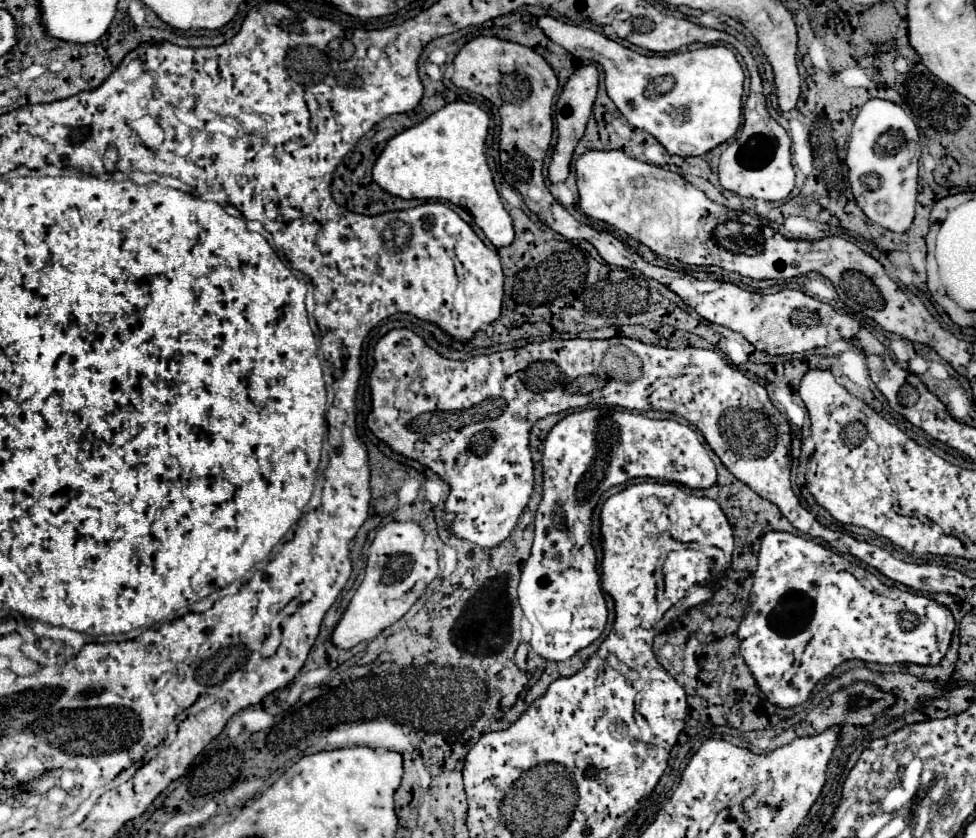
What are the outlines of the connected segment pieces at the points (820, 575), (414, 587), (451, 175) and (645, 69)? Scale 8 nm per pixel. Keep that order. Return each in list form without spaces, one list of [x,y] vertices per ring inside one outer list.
[[[778,531],[767,532],[761,539],[757,571],[743,620],[754,620],[754,626],[744,626],[744,636],[738,636],[742,658],[766,700],[780,708],[804,704],[814,686],[846,660],[938,666],[950,648],[956,628],[954,616],[946,606],[926,596],[886,586],[868,570],[814,540]]]
[[[390,522],[376,532],[376,538],[370,544],[364,580],[352,596],[344,616],[332,630],[330,640],[336,648],[350,650],[364,640],[374,640],[384,628],[402,618],[420,598],[424,588],[434,580],[438,572],[436,552],[426,552],[422,548],[422,542],[424,532],[416,522]]]
[[[450,102],[444,108],[440,108],[438,112],[430,114],[426,120],[422,120],[420,124],[402,130],[400,134],[396,134],[386,148],[382,150],[380,158],[374,164],[372,170],[372,178],[374,182],[388,194],[398,196],[398,198],[418,198],[418,200],[444,200],[444,202],[452,202],[464,210],[468,210],[476,222],[478,228],[482,228],[482,232],[486,234],[486,238],[496,246],[510,246],[510,242],[514,240],[514,230],[512,230],[512,220],[510,214],[504,210],[502,200],[494,188],[492,182],[492,174],[490,168],[486,164],[486,156],[484,156],[484,140],[488,136],[488,114],[484,110],[480,110],[476,104],[472,102]]]
[[[540,16],[538,26],[574,58],[586,58],[604,68],[606,90],[620,114],[638,130],[652,134],[670,154],[700,156],[726,142],[742,118],[744,72],[734,52],[726,46],[706,46],[692,52],[666,56],[638,54],[606,36],[566,24],[562,19]]]

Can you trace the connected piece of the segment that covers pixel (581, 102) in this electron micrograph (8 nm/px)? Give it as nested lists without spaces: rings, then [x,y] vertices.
[[[588,64],[588,66],[582,66],[580,70],[576,70],[562,94],[558,96],[558,102],[556,102],[556,130],[558,130],[558,142],[554,146],[554,152],[552,152],[552,162],[550,162],[550,168],[548,168],[548,180],[550,182],[564,182],[568,178],[568,172],[570,172],[570,162],[572,162],[572,152],[580,140],[580,134],[584,134],[584,128],[586,128],[586,122],[592,114],[592,104],[596,100],[596,90],[598,90],[598,70],[596,66]]]

